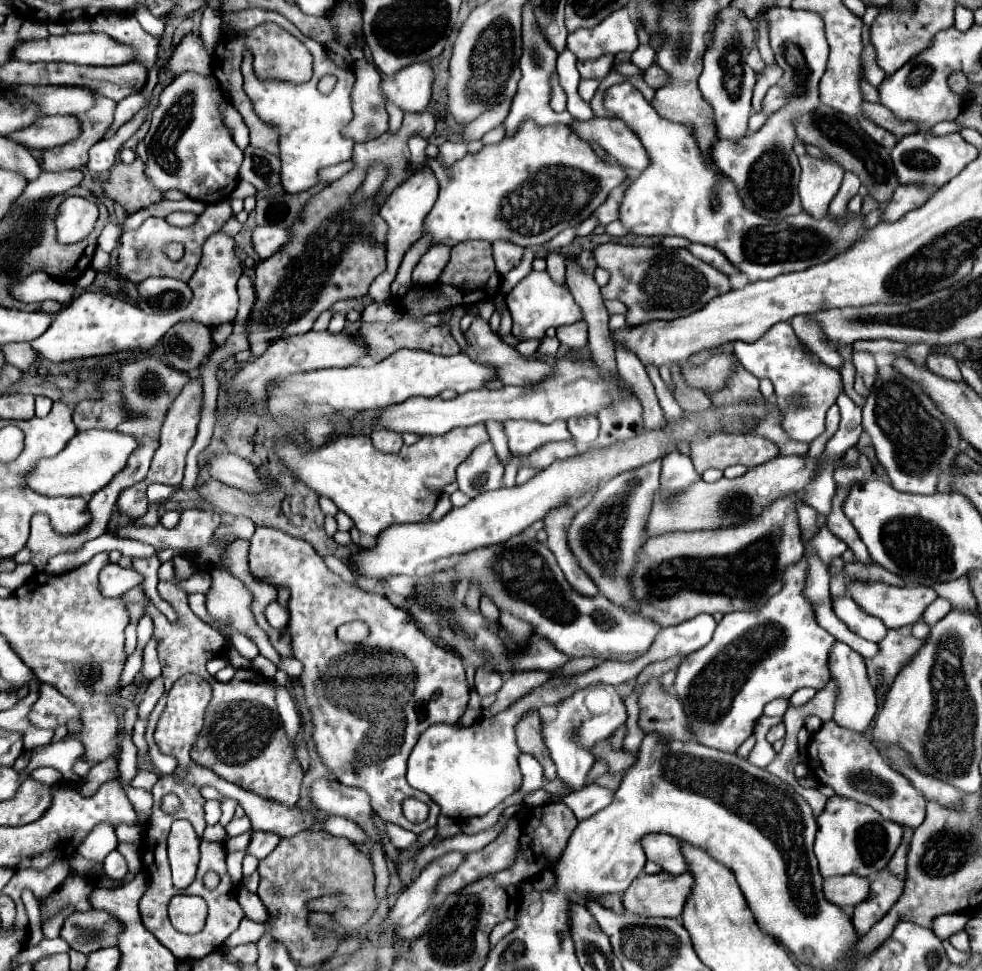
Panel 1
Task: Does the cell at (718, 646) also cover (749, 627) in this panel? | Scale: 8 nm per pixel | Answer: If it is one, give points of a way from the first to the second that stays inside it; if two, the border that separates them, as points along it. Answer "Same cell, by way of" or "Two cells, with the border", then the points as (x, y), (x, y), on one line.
Same cell, by way of (732, 631)

